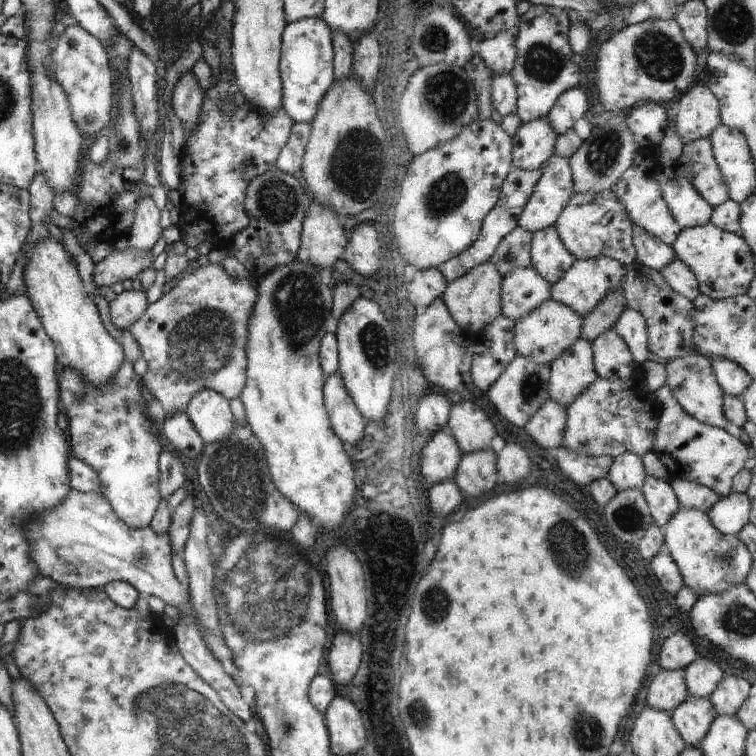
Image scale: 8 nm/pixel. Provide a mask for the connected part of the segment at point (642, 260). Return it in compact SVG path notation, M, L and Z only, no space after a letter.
M633 226L633 243L635 246L636 262L648 268L659 271L676 259L673 248L655 239L642 227Z

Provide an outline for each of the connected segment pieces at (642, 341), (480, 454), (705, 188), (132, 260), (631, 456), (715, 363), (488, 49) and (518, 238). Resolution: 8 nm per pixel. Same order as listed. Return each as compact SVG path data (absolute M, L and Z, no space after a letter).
M627 307L616 319L613 329L619 337L627 344L635 365L642 366L646 360L657 360L655 354L650 352L648 342L647 326L644 317L631 307Z
M490 448L462 456L453 480L464 497L478 498L496 486L496 474L497 457Z
M709 138L684 142L683 154L677 159L674 172L684 175L712 208L730 199Z
M114 246L112 249L115 251L112 255L95 263L93 277L90 280L96 287L110 287L114 282L122 282L126 278L134 280L140 271L152 267L153 261L160 251L156 249L146 255L140 255L130 246L124 252Z
M624 453L613 458L607 479L617 492L630 489L640 491L646 477L641 458L634 453Z
M710 359L716 380L725 395L740 397L752 384L753 378L736 364L728 359Z
M501 32L492 39L474 44L475 54L487 66L491 79L498 75L511 74L516 56L514 36L514 32Z
M518 225L507 234L498 245L489 262L501 274L502 278L509 275L515 268L531 266L531 242L533 234Z

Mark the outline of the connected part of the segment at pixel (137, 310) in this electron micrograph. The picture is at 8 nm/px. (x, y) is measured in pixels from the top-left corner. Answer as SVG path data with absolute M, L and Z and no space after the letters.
M132 289L117 295L115 300L108 304L107 308L110 309L114 326L119 330L125 330L126 327L135 323L144 314L148 305L146 292Z

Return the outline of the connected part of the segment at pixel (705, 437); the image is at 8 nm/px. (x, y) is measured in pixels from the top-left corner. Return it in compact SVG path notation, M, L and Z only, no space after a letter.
M664 385L653 392L661 412L651 450L664 463L672 477L707 486L717 492L720 498L728 496L732 492L733 478L744 468L746 460L755 456L753 448L749 442L732 436L722 428L704 424L690 416L671 390Z

